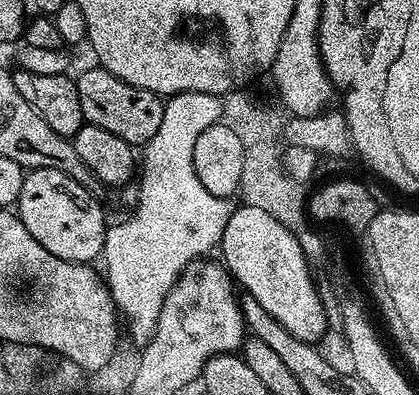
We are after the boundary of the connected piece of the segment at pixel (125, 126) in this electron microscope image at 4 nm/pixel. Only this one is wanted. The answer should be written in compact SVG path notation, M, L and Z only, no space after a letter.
M99 67L86 70L81 77L75 78L75 82L78 87L78 103L82 103L82 115L87 124L111 131L113 135L118 135L118 139L133 147L143 147L150 139L154 139L164 114L164 101L160 94L134 87L118 79L118 75Z

